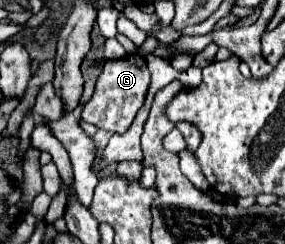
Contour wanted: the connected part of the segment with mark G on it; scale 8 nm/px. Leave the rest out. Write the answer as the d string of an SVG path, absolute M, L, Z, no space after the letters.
M127 55L123 59L93 63L93 67L99 71L99 77L95 81L93 97L85 105L83 121L93 123L99 129L107 129L111 133L123 133L131 125L139 107L145 101L145 95L149 89L147 61L139 55Z

